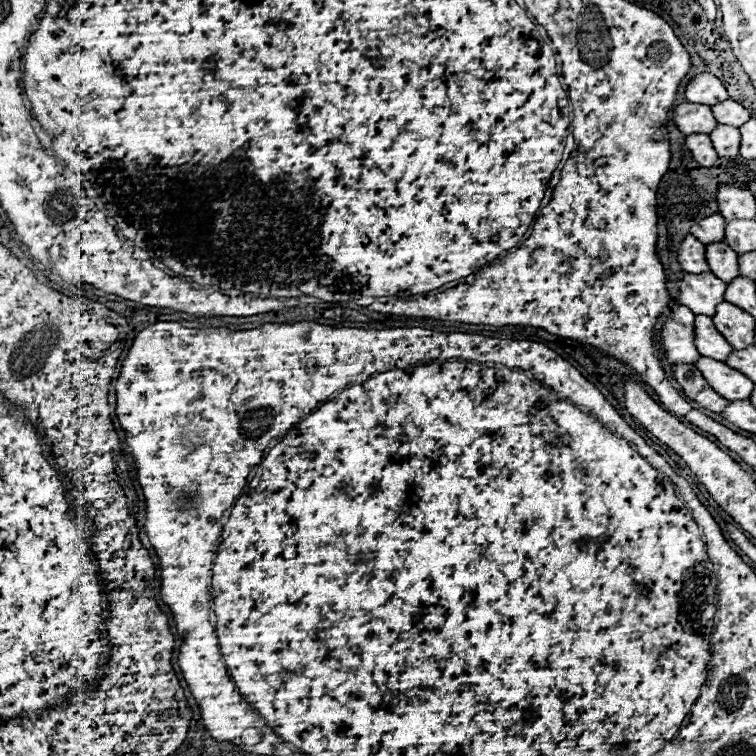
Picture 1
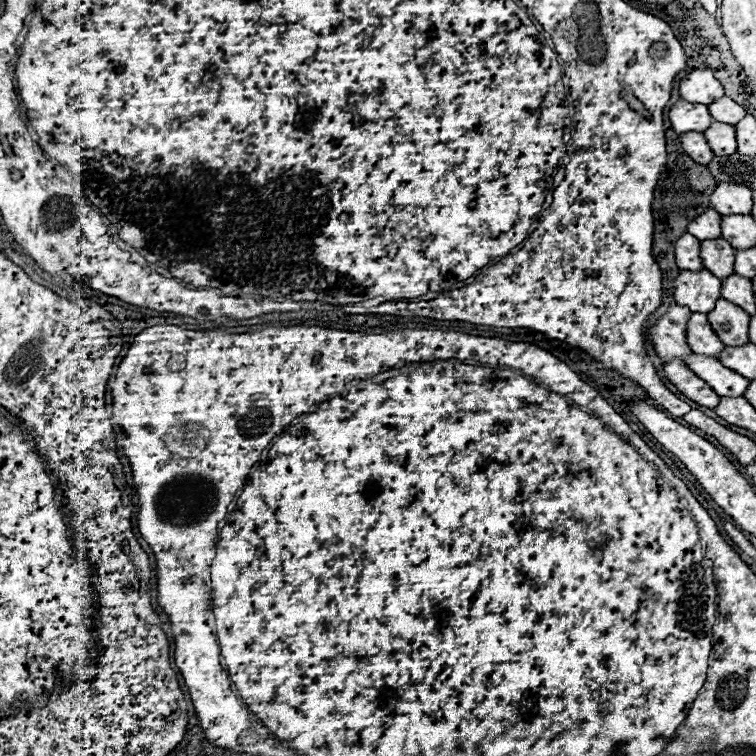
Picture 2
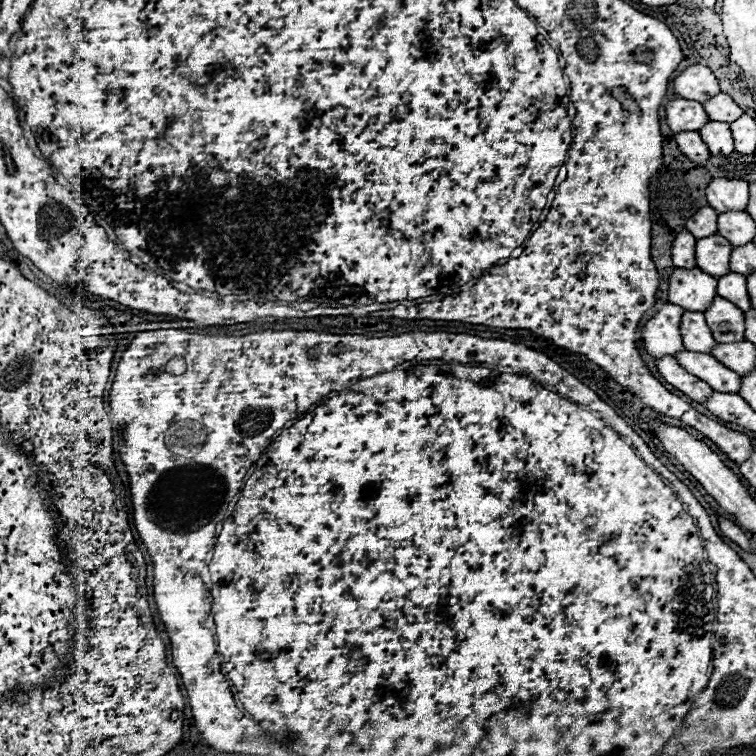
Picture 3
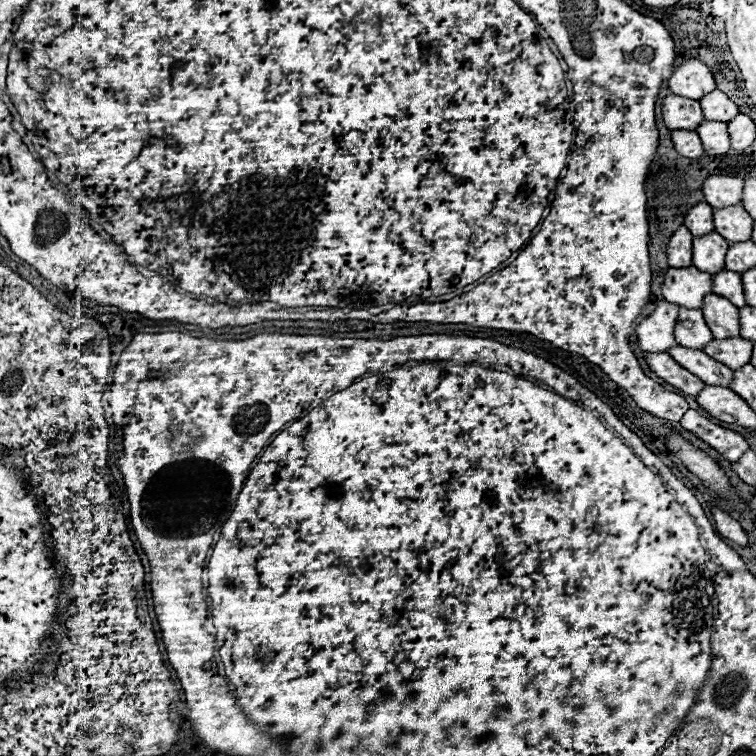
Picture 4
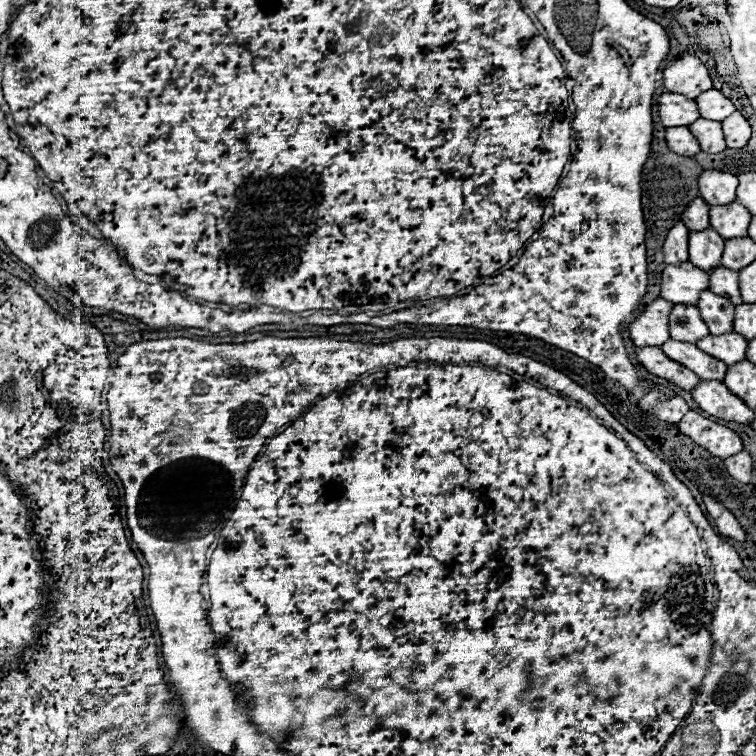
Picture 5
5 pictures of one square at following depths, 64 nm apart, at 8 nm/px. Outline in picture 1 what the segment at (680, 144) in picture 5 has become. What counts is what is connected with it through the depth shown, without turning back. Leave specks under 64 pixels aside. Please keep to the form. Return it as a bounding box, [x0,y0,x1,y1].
[686,134,718,168]

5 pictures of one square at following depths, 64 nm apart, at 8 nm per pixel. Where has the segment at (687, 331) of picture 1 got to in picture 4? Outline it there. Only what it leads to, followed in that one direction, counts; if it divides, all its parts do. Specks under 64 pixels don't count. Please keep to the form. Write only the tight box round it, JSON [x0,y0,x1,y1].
[638,300,678,352]

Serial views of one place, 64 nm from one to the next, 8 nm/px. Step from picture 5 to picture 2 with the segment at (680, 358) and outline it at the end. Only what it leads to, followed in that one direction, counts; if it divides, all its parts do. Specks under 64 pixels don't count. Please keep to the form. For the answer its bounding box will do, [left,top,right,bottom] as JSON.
[684,354,750,398]

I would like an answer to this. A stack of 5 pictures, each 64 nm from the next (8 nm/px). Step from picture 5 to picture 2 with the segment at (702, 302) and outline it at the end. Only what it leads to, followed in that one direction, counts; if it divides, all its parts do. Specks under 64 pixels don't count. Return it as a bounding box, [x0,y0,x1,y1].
[708,298,750,346]

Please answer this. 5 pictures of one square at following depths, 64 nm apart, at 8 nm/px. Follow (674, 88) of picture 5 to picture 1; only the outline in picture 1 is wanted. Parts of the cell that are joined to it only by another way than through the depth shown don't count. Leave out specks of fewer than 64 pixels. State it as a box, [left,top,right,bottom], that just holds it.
[686,74,728,106]

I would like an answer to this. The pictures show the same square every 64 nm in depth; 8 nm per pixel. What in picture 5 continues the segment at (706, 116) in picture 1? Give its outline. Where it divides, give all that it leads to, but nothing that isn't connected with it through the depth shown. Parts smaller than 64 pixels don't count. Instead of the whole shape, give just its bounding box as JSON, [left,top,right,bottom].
[658,92,700,128]

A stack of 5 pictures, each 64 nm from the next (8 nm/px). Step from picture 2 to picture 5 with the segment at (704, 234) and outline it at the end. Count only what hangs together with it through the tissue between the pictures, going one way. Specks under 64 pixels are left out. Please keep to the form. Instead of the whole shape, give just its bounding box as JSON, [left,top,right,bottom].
[682,198,710,232]

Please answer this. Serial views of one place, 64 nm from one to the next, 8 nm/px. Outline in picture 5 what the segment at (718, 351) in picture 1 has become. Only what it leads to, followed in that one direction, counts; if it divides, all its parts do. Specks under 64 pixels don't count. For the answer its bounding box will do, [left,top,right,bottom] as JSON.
[670,306,708,344]

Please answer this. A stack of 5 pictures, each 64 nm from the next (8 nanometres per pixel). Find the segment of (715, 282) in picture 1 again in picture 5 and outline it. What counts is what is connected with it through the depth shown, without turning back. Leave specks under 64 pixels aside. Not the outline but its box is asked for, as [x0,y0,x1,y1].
[662,262,708,304]

